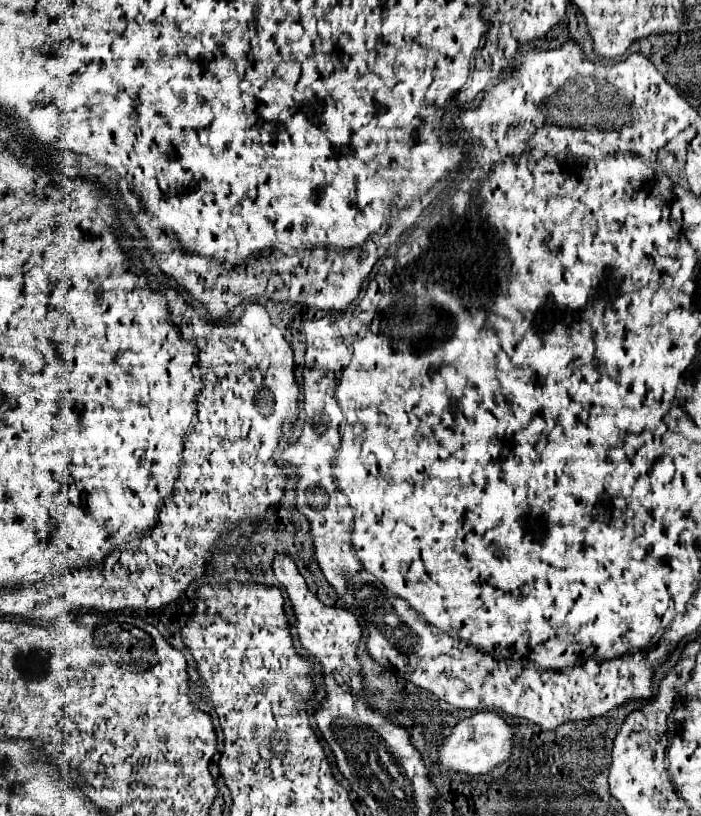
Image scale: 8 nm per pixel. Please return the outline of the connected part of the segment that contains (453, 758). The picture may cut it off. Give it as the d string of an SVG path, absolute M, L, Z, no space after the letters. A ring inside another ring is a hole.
M479 712L471 718L461 720L451 736L443 742L443 748L439 752L439 764L447 770L457 770L465 774L487 774L497 764L509 760L513 752L515 736L513 728L507 720L503 720L497 712Z

